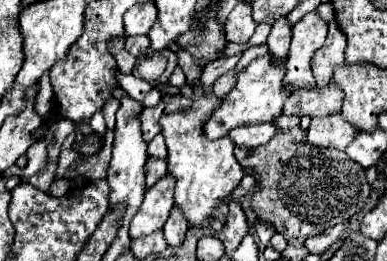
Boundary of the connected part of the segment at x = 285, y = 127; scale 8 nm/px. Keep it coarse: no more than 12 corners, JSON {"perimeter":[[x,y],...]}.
{"perimeter":[[279,115],[273,125],[277,131],[289,131],[299,125],[299,117]]}

